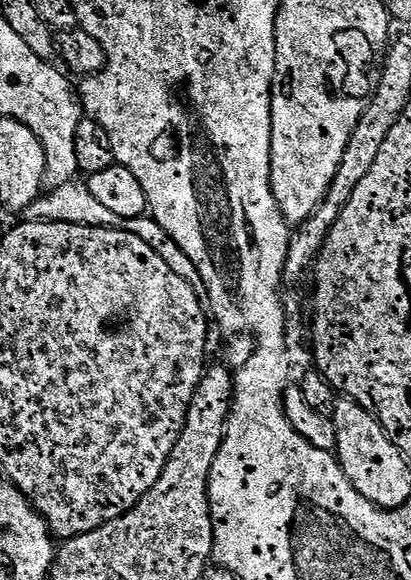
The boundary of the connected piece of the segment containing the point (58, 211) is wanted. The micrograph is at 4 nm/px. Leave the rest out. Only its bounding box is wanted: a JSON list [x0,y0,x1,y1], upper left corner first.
[23,180,208,299]

